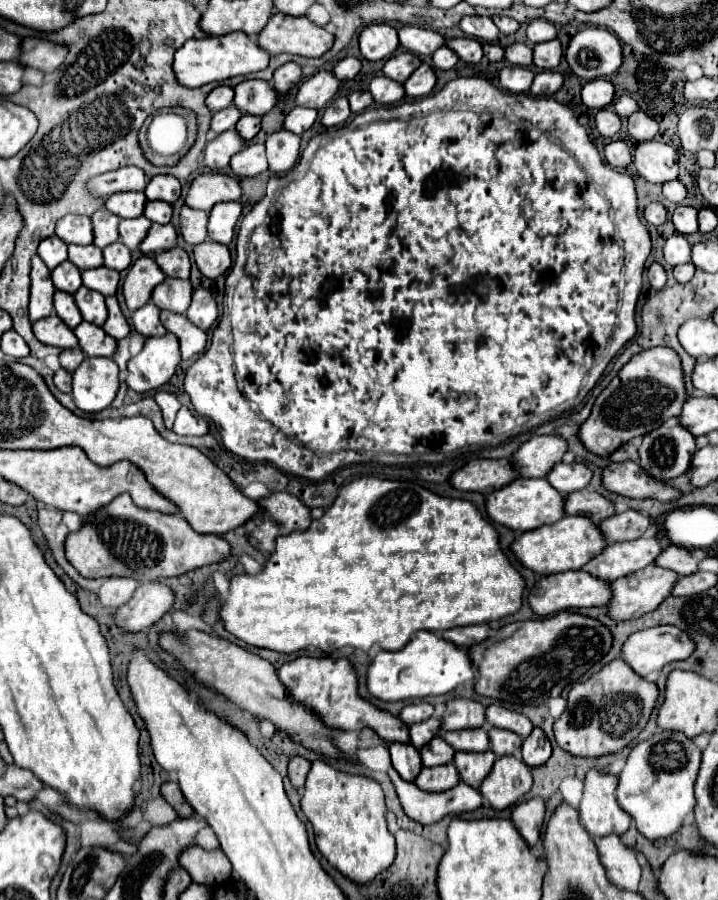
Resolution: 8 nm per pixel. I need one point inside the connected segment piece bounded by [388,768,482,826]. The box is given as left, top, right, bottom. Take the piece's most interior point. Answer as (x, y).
(422, 807)

